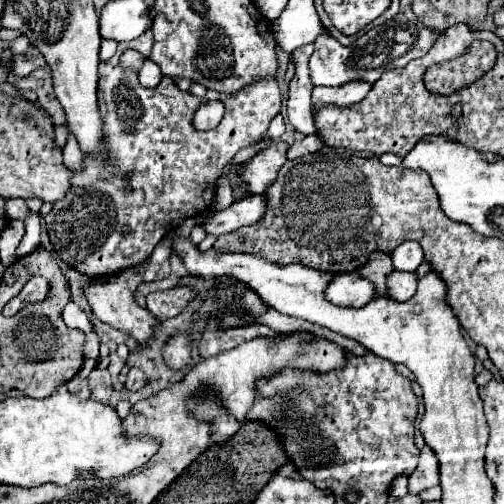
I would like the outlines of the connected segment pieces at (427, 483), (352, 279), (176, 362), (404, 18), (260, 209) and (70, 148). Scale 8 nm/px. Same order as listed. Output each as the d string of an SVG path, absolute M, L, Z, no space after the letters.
M423 447L421 459L417 469L409 475L409 493L421 493L423 489L429 489L433 485L439 485L439 463L433 449Z
M359 273L335 275L325 289L325 297L337 307L363 307L375 297L375 287Z
M179 333L167 341L163 357L171 369L181 369L183 365L189 363L189 357L191 357L191 345L189 343L191 341L187 339L185 333Z
M401 3L401 11L381 27L369 29L365 35L361 35L351 47L343 47L339 41L335 41L327 31L323 31L315 39L315 51L309 59L309 71L313 85L325 85L325 87L341 87L349 81L367 81L375 83L385 71L401 69L411 59L419 59L423 53L429 51L429 47L435 43L437 33L423 27L409 3Z
M249 195L231 207L217 211L211 221L205 223L205 231L219 237L231 231L237 231L247 225L259 223L267 213L267 195Z
M69 133L67 137L67 145L63 149L63 157L65 157L65 165L71 169L71 171L79 171L81 169L81 159L83 159L83 153L79 149L79 143L75 139L73 133Z

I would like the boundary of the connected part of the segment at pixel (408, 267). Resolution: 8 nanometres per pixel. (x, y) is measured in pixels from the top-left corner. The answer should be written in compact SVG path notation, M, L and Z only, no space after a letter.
M405 241L391 253L391 257L397 271L417 271L417 267L423 263L423 249L415 241Z

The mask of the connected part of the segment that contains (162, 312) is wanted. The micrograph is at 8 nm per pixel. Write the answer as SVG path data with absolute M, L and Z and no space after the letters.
M187 285L167 289L167 291L157 291L147 295L147 309L161 321L175 317L183 311L183 307L193 299L193 289Z

